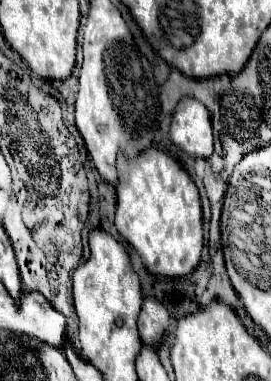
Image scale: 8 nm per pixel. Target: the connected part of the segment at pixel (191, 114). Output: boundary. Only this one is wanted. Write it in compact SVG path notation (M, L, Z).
M182 97L170 125L174 145L192 157L208 157L214 151L212 121L208 109L194 97Z

